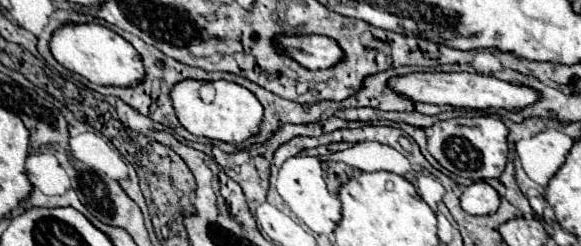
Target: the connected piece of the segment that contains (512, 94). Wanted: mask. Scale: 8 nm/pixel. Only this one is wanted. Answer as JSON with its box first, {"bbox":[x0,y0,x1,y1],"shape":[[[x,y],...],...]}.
{"bbox":[389,73,541,113],"shape":[[[411,73],[405,77],[395,77],[389,81],[389,85],[413,99],[423,103],[435,103],[435,105],[451,105],[451,107],[467,107],[467,109],[505,109],[511,113],[521,111],[523,107],[529,107],[537,103],[541,93],[533,87],[515,85],[509,81],[501,81],[495,77],[479,75],[479,73]]]}

